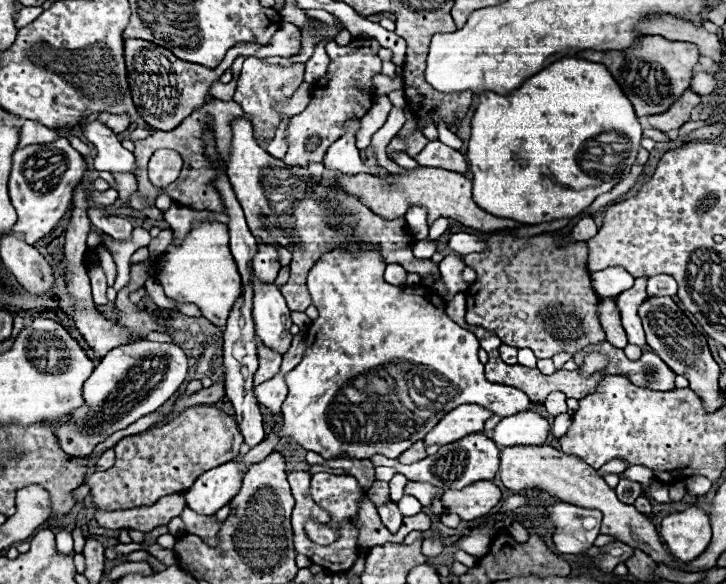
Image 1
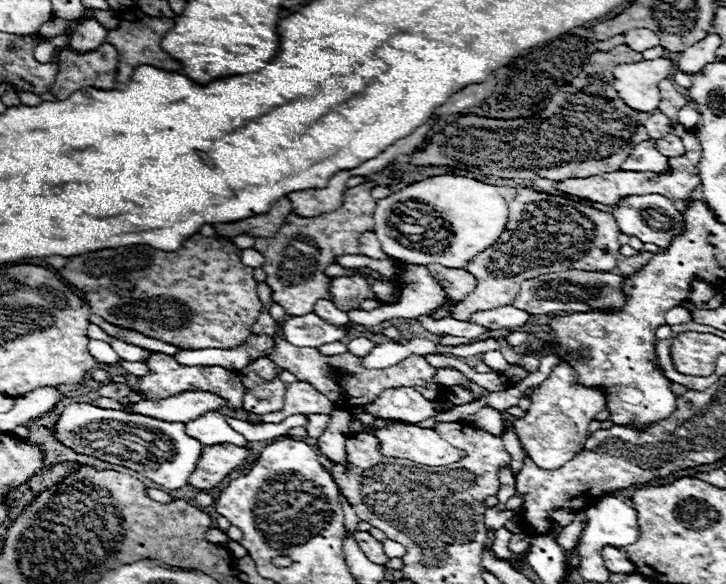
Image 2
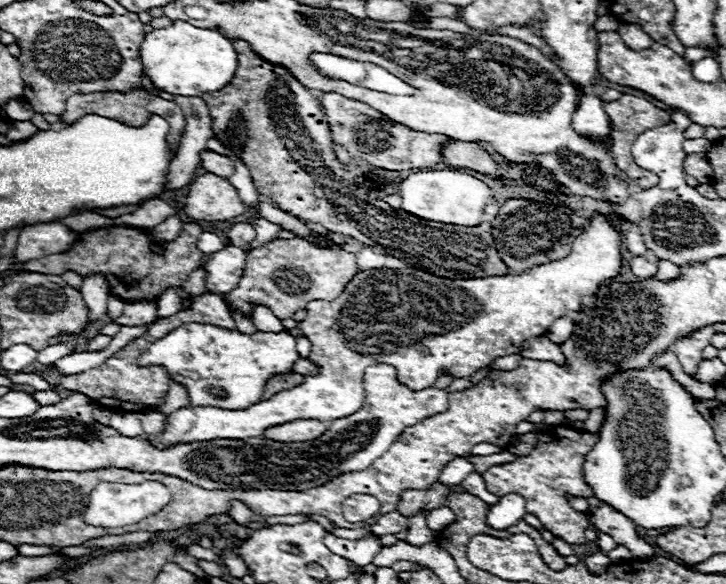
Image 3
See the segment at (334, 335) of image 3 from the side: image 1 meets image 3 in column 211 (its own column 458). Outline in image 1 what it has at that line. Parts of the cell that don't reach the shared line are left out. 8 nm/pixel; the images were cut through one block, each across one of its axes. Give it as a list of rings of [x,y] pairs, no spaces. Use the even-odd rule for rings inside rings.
[[[476,404],[458,406],[458,408],[450,410],[450,412],[426,434],[424,444],[426,444],[426,446],[432,446],[432,444],[444,446],[444,444],[450,444],[450,442],[460,440],[462,436],[482,432],[482,430],[484,430],[484,422],[486,422],[490,416],[492,416],[492,412],[488,412],[486,408],[476,406]]]

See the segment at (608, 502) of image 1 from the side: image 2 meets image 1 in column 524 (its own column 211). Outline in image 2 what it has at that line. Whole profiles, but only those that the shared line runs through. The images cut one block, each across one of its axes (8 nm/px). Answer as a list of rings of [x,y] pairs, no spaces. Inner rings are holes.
[[[234,444],[204,446],[198,466],[190,476],[190,486],[198,490],[210,490],[218,486],[222,478],[228,476],[232,470],[237,470],[248,455],[248,447],[234,446]]]

